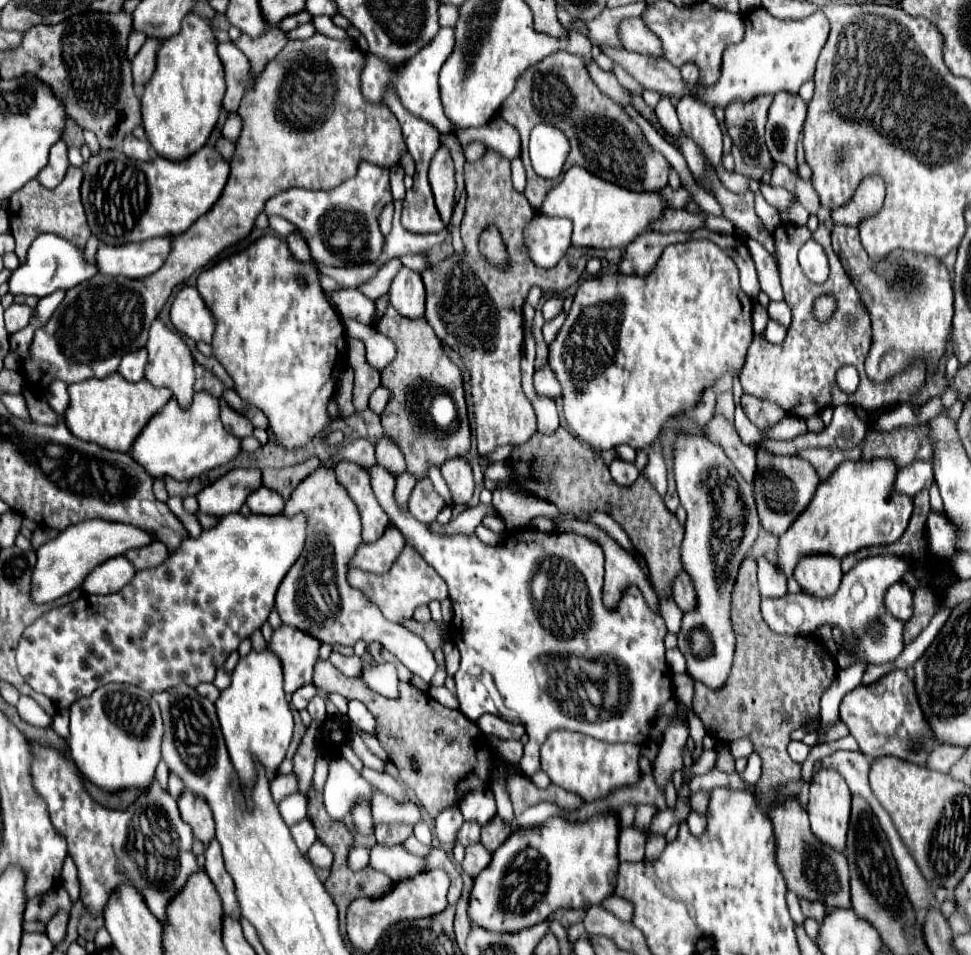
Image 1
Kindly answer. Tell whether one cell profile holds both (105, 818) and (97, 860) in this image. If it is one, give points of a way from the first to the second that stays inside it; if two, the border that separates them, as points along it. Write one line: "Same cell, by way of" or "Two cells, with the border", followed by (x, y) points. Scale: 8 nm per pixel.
Same cell, by way of (98, 861)

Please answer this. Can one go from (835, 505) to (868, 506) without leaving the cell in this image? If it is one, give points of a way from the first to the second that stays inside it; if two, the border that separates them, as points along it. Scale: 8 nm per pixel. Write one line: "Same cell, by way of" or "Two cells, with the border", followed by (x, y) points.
Same cell, by way of (852, 506)

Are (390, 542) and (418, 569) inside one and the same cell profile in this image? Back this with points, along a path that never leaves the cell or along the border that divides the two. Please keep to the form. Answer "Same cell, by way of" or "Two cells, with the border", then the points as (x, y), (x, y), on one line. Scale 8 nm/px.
Two cells, with the border (350, 568), (359, 568), (376, 574), (388, 573), (407, 545)

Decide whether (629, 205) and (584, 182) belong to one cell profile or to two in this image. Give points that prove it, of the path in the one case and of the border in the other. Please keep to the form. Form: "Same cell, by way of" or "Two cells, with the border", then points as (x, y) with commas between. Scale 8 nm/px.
Same cell, by way of (605, 191)

